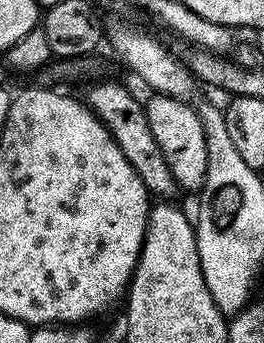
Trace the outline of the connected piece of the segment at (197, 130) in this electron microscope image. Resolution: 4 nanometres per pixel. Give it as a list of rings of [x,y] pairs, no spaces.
[[[155,93],[149,97],[151,99],[147,98],[144,103],[148,125],[152,125],[152,137],[156,137],[156,145],[160,145],[164,161],[168,161],[168,169],[172,169],[172,177],[176,177],[183,192],[197,192],[205,181],[205,169],[208,168],[204,126],[200,117],[189,102]]]

